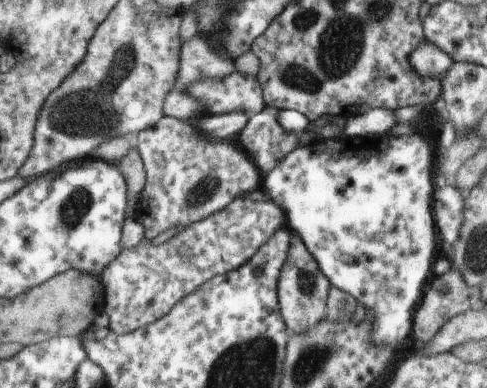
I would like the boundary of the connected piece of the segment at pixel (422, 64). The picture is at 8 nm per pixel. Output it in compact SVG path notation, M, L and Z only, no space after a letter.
M421 40L408 60L419 76L431 76L435 80L444 79L454 66L453 58L429 40Z

